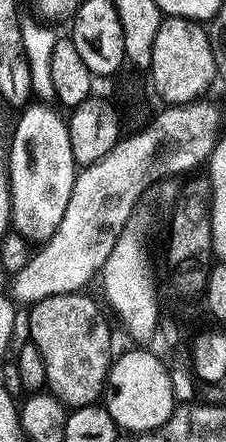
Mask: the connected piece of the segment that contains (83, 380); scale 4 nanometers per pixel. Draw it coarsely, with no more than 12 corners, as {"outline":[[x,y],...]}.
{"outline":[[74,291],[30,304],[27,331],[67,409],[99,403],[111,327]]}

